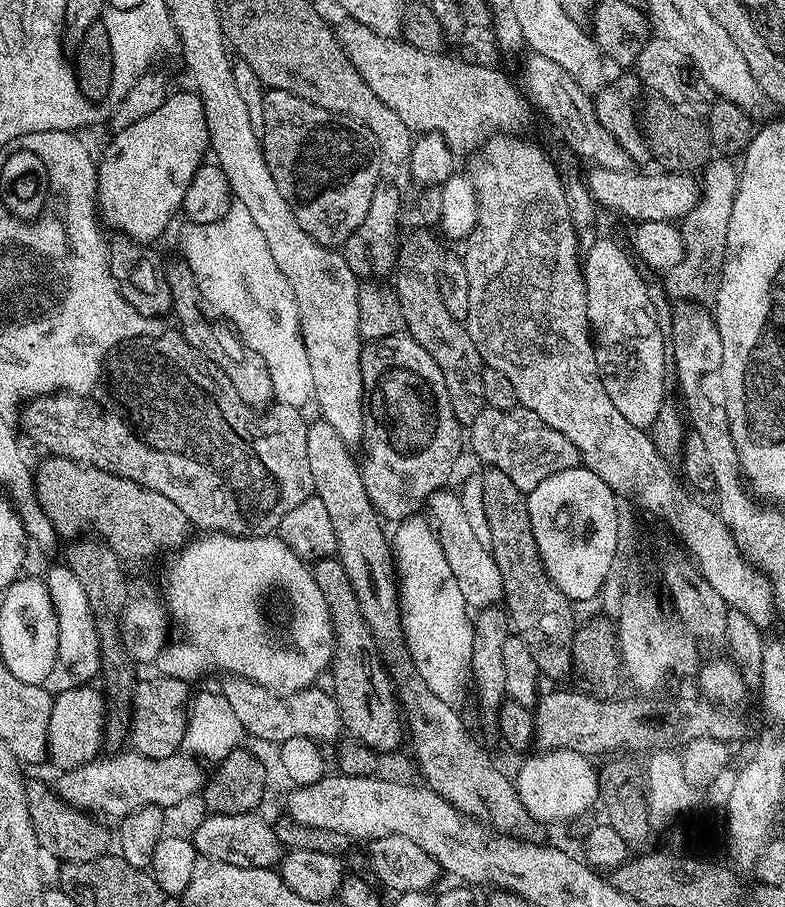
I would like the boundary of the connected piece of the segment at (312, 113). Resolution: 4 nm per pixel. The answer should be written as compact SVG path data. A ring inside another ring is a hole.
M270 88L264 94L262 143L266 166L270 166L282 198L290 202L298 226L323 248L343 246L362 226L370 198L374 198L376 185L382 180L382 157L374 134L349 116L322 110L322 106L286 90Z

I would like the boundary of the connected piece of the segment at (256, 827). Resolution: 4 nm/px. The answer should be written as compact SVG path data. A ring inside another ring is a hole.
M256 812L246 814L208 814L190 837L197 853L205 861L217 864L233 864L247 868L272 868L282 859L282 845L276 837L276 829Z

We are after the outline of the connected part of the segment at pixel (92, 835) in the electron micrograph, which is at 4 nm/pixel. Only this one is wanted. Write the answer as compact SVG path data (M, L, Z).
M40 780L27 781L28 809L41 849L60 860L68 860L69 865L85 864L97 860L109 851L108 832L100 824L95 824L89 813L65 804L55 791L52 792Z

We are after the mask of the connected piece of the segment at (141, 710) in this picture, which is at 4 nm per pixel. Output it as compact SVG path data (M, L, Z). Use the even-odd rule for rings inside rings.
M153 676L153 680L141 679L133 694L130 748L146 758L161 760L181 751L188 725L190 684L189 681L175 680L169 676Z

